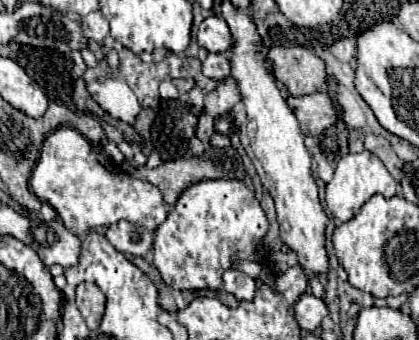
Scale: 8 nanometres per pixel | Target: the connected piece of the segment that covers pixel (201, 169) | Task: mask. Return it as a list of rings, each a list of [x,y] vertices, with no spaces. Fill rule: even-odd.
[[[207,145],[207,149],[197,155],[197,157],[181,157],[181,159],[173,159],[173,161],[165,161],[161,163],[159,167],[155,169],[149,169],[145,165],[133,165],[133,163],[127,163],[125,165],[125,171],[137,179],[143,179],[143,181],[149,181],[153,183],[155,187],[159,187],[159,191],[163,193],[163,201],[167,205],[167,209],[171,209],[177,201],[177,197],[181,195],[181,191],[193,183],[199,183],[201,179],[243,179],[245,175],[245,167],[241,163],[241,155],[229,145],[225,149],[221,149],[221,155],[219,155],[219,149],[217,147],[211,147]]]

